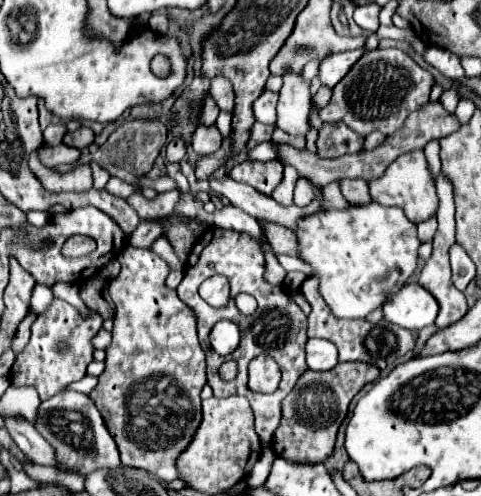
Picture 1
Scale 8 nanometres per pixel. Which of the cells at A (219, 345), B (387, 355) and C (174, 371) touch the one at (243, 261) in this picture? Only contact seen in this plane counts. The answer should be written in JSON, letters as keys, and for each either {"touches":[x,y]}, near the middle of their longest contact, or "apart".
{"A":{"touches":[237,344]},"B":{"touches":[307,326]},"C":{"touches":[197,332]}}

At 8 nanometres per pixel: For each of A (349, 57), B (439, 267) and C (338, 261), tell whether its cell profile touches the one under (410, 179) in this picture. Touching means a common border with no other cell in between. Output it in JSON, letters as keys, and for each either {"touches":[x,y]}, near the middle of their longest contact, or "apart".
{"A":"apart","B":{"touches":[437,196]},"C":{"touches":[395,206]}}

